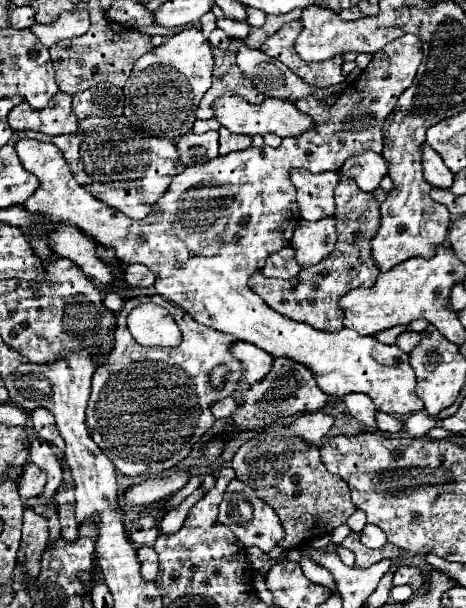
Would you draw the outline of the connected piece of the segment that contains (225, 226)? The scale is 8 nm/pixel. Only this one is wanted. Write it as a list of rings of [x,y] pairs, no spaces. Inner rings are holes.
[[[404,35],[392,43],[388,43],[382,51],[374,53],[368,67],[360,73],[356,81],[352,81],[340,95],[340,101],[328,109],[320,105],[316,99],[300,99],[296,105],[300,109],[312,113],[314,121],[318,123],[318,131],[308,131],[300,137],[286,137],[282,139],[282,145],[272,149],[268,145],[256,149],[248,147],[244,151],[244,163],[248,171],[248,181],[240,185],[220,185],[220,187],[204,187],[204,175],[208,177],[222,177],[222,157],[216,161],[210,161],[208,165],[194,165],[186,167],[182,173],[178,173],[164,197],[156,201],[152,207],[152,213],[140,221],[126,217],[124,213],[108,207],[104,201],[96,199],[92,193],[88,193],[82,185],[76,183],[72,177],[60,149],[56,149],[52,143],[34,141],[34,139],[20,139],[16,143],[16,153],[22,161],[22,165],[34,173],[40,181],[34,195],[24,203],[28,211],[42,213],[50,217],[52,223],[72,223],[94,241],[104,245],[106,249],[114,249],[116,257],[128,263],[142,263],[156,275],[156,293],[170,299],[178,307],[182,307],[186,313],[190,313],[196,321],[200,321],[206,327],[212,327],[216,331],[234,335],[240,341],[254,343],[256,347],[264,349],[272,357],[290,357],[298,363],[304,363],[312,369],[318,387],[336,397],[342,399],[346,393],[364,393],[368,395],[378,411],[390,413],[390,415],[410,415],[416,413],[422,407],[420,397],[416,397],[416,377],[408,363],[408,355],[400,351],[396,345],[382,345],[374,337],[362,337],[352,329],[342,329],[340,333],[324,333],[318,329],[312,329],[306,323],[292,321],[274,309],[270,309],[254,291],[248,287],[248,279],[254,271],[262,269],[268,255],[286,247],[292,239],[294,227],[298,223],[298,205],[296,205],[296,189],[288,177],[290,169],[302,167],[312,173],[324,173],[324,171],[338,171],[342,163],[358,155],[360,151],[374,151],[382,153],[384,137],[382,137],[382,125],[384,119],[392,113],[398,97],[412,85],[412,79],[416,75],[416,69],[422,59],[422,43],[414,35]]]

